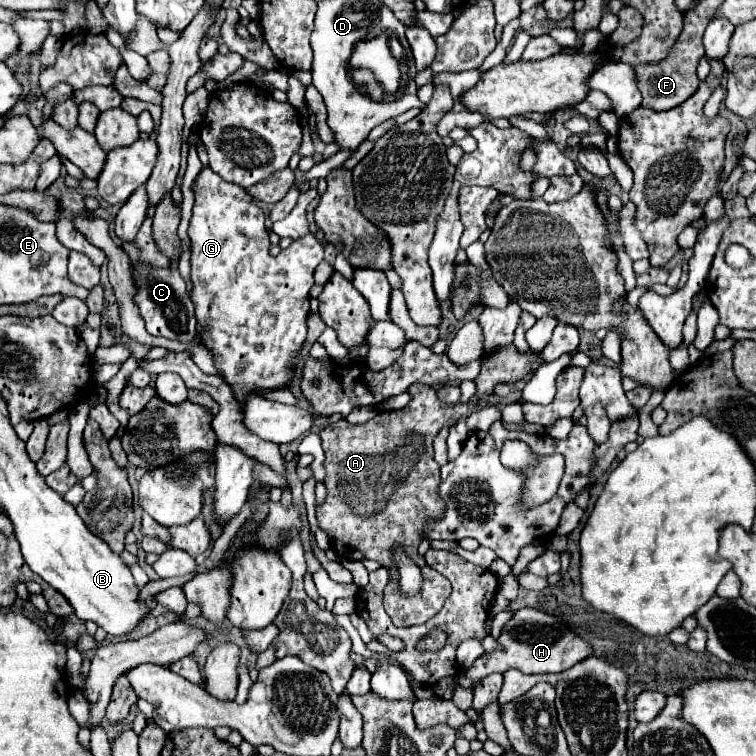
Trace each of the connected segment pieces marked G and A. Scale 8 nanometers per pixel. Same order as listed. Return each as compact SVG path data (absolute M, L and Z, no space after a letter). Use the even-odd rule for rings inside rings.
M209 167L203 169L199 173L199 177L195 179L195 205L193 205L193 217L189 223L189 239L191 239L191 301L195 305L195 315L197 315L197 333L201 335L201 343L213 353L215 359L215 367L217 373L223 377L223 381L227 381L233 389L235 399L241 403L241 407L245 407L245 399L253 393L261 393L263 389L281 389L287 387L293 377L295 377L295 357L299 353L299 349L305 343L305 335L307 335L307 317L309 317L309 289L313 287L313 273L317 269L317 265L323 261L323 247L321 243L315 239L315 235L307 233L276 255L269 255L269 233L265 229L265 215L263 211L255 205L255 201L245 193L243 187L235 185L235 183L227 183L223 181L217 173L213 173Z
M413 385L409 389L411 403L399 411L385 411L375 415L371 421L363 425L351 425L345 419L329 425L321 431L323 451L325 451L325 471L327 471L327 499L323 505L317 505L317 521L319 527L329 535L333 551L341 559L375 559L383 563L390 573L389 585L385 587L383 607L387 615L391 617L395 627L411 627L411 625L423 625L427 619L431 619L445 603L445 599L451 593L451 583L437 573L435 569L427 567L425 559L417 555L417 545L421 543L421 529L425 525L427 517L439 517L443 511L443 499L437 493L439 487L439 465L433 459L433 439L445 425L457 423L459 417L467 417L471 411L477 409L477 399L473 397L469 403L457 403L449 405L437 399L437 393L429 385ZM405 455L409 459L409 467L399 469L405 465ZM397 545L407 545L407 555L415 559L421 567L423 583L421 591L415 597L405 597L399 593L397 565L393 563L393 549Z

